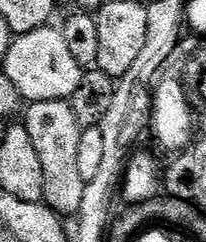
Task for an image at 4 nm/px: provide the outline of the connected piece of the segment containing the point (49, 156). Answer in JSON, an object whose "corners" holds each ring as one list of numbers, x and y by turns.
{"corners":[[69,100,32,101,25,106,24,124,32,144,36,146,36,155,44,171,44,195,42,201,49,209,63,218,73,218,82,209,87,181,80,176,76,164,76,154,80,148,80,135,83,125,76,119]]}

